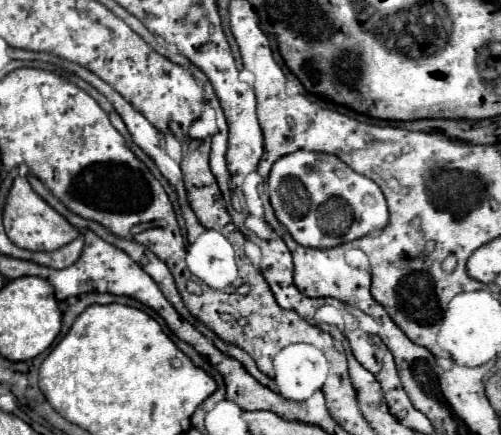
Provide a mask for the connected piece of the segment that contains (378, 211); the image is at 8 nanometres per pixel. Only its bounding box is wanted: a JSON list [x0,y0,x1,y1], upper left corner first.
[267,152,389,248]

